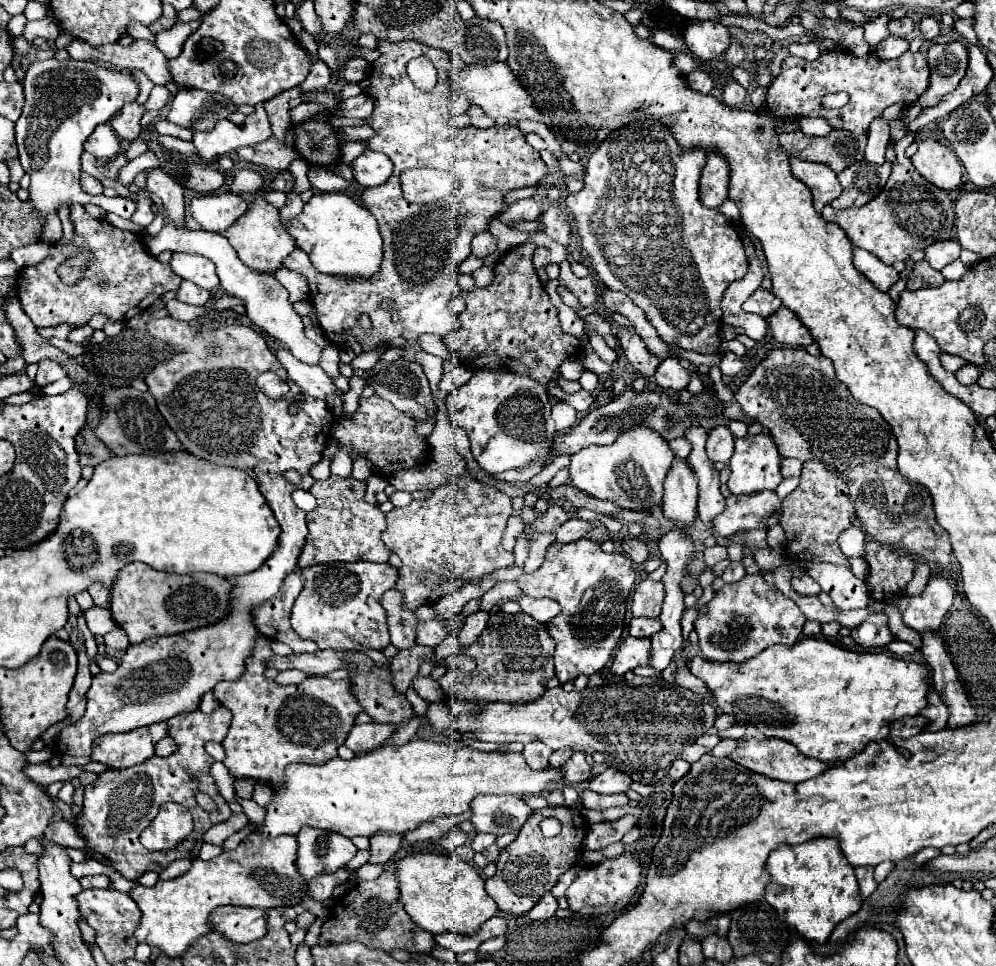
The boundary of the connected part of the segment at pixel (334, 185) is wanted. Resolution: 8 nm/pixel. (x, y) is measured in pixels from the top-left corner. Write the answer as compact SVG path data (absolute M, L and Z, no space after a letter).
M321 168L309 169L307 176L311 186L322 192L341 191L351 185L349 181L338 176L336 173Z

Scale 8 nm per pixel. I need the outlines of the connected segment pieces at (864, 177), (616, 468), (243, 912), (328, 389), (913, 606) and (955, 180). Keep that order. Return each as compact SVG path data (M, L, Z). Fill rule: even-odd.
M854 163L846 171L838 173L838 181L842 185L842 195L832 201L834 209L848 209L848 207L862 207L870 203L886 185L890 177L892 165L866 165Z
M634 425L632 429L618 435L612 445L590 445L570 457L570 479L572 485L592 497L614 501L624 509L652 511L654 505L662 503L664 479L674 461L674 453L656 431Z
M216 907L210 913L212 931L232 943L250 943L266 935L266 911L254 907Z
M280 349L276 357L282 363L282 367L288 371L288 377L302 389L302 393L314 399L326 399L330 395L336 395L336 397L344 395L318 365L306 365L298 361L290 351L284 351L284 349Z
M932 575L924 591L920 595L910 597L908 607L902 613L902 619L906 621L908 627L916 629L918 633L926 629L936 631L944 615L948 613L952 599L954 599L954 593L948 581L940 575Z
M924 139L912 157L914 169L932 185L944 191L954 191L962 181L962 165L954 151L938 141Z

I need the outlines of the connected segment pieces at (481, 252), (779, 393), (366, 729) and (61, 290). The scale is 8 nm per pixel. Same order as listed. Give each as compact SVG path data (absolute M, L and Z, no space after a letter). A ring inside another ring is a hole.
M486 231L472 239L472 255L478 259L484 259L496 251L496 239Z
M792 347L772 349L734 393L734 401L748 419L758 421L770 431L782 457L818 459L834 469L836 475L846 477L850 501L872 539L906 549L906 553L918 555L926 563L938 563L940 567L952 563L950 539L936 523L926 487L910 483L896 469L882 467L882 445L884 453L894 453L886 449L894 447L892 427L876 409L858 403L850 395L846 385L836 379L828 357L812 357L804 349Z
M368 723L368 725L354 725L348 739L346 739L346 747L352 749L356 755L360 753L368 753L372 749L382 747L392 733L396 731L394 725L390 723Z
M76 203L74 207L70 205L70 221L74 225L72 241L64 247L52 247L44 261L24 267L18 273L18 299L24 313L36 327L56 327L62 323L70 327L84 327L98 313L106 315L110 321L128 321L148 310L166 291L178 291L182 279L172 273L168 263L160 263L152 257L136 233L122 231L106 219L102 221L90 217L86 209ZM84 247L94 253L94 263L84 271L78 285L64 285L56 275L56 267Z

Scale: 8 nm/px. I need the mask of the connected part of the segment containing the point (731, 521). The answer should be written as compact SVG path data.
M774 491L762 495L730 495L726 509L712 521L718 535L728 537L740 529L770 529L780 521L782 501Z

